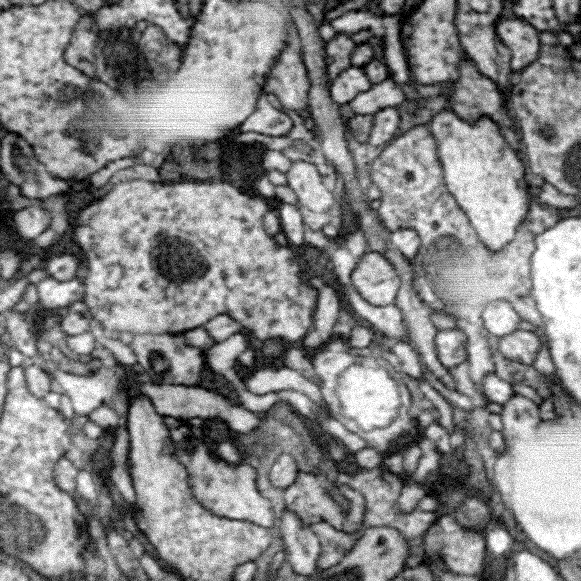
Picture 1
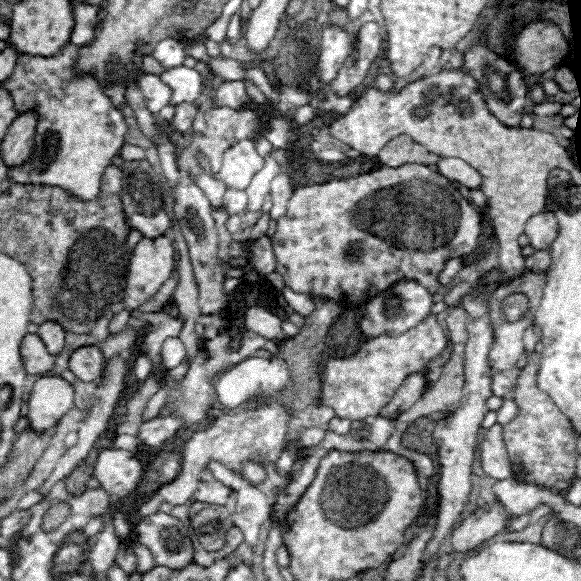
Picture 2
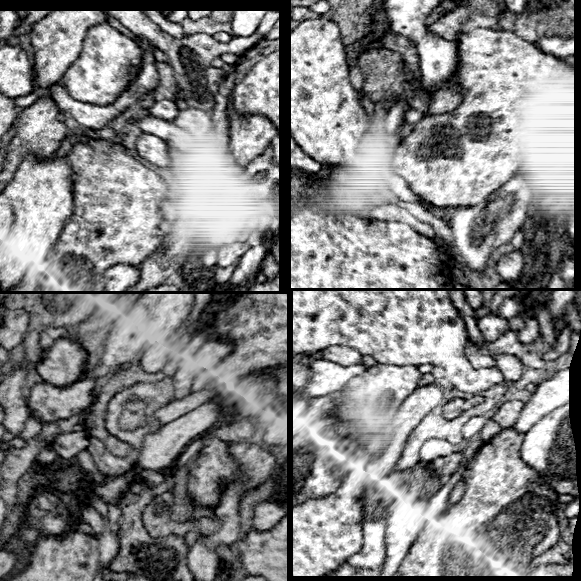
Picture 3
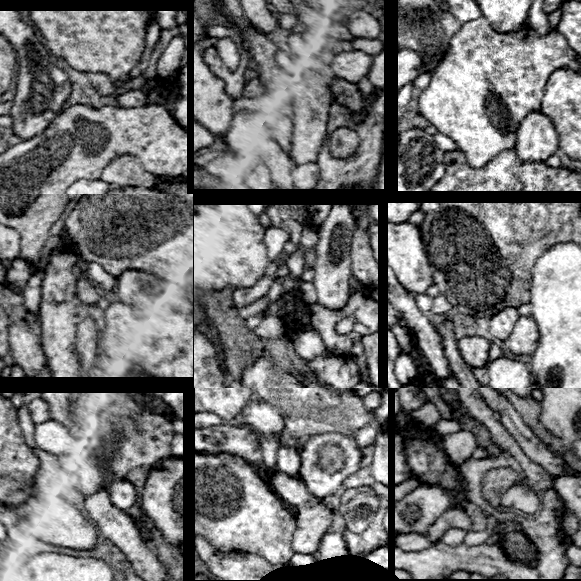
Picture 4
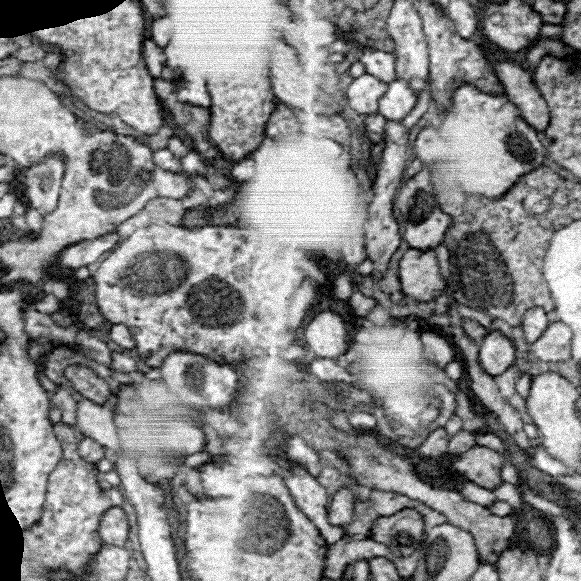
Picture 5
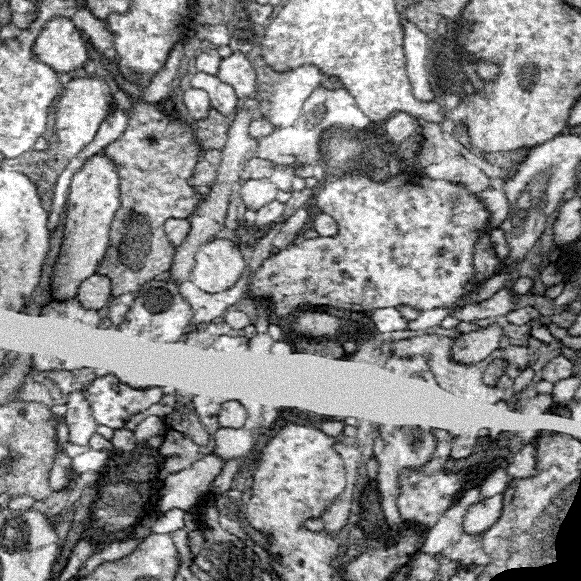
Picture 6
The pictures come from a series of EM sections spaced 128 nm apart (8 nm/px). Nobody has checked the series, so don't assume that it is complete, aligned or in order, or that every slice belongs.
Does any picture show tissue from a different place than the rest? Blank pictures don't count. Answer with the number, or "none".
none

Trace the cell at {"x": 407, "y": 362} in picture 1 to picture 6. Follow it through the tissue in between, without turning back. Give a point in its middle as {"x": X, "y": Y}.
{"x": 112, "y": 402}

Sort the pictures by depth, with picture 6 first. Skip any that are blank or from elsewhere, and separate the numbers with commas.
6, 3, 1, 5, 2, 4

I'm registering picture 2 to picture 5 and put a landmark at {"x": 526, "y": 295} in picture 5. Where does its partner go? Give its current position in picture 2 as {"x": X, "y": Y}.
{"x": 56, "y": 307}

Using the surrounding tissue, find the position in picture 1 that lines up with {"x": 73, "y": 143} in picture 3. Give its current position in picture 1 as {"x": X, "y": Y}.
{"x": 457, "y": 125}

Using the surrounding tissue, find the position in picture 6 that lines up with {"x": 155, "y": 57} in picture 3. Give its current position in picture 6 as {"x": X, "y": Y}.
{"x": 199, "y": 3}

